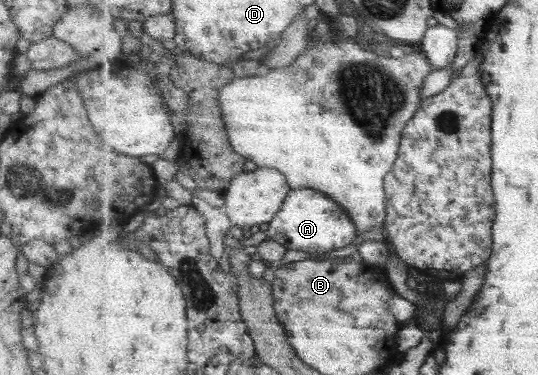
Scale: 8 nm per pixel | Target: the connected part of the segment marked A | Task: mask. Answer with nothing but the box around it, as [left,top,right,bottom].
[265,188,360,255]

